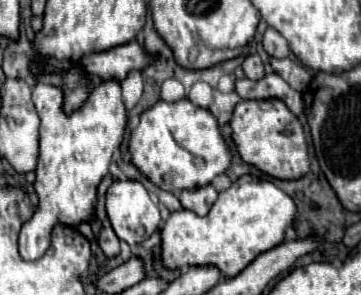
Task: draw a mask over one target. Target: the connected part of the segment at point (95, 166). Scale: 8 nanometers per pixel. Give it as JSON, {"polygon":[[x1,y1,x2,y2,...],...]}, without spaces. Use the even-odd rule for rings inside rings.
{"polygon":[[104,81,92,89,88,101,70,117,62,111,62,99,62,91,46,83,36,83,32,93,32,101,40,115,40,157,34,183,38,207,20,231,20,255,26,261,40,259,46,253,56,225,78,227,94,219,98,185,108,173,112,153,122,143,126,129,126,107,116,81]]}

